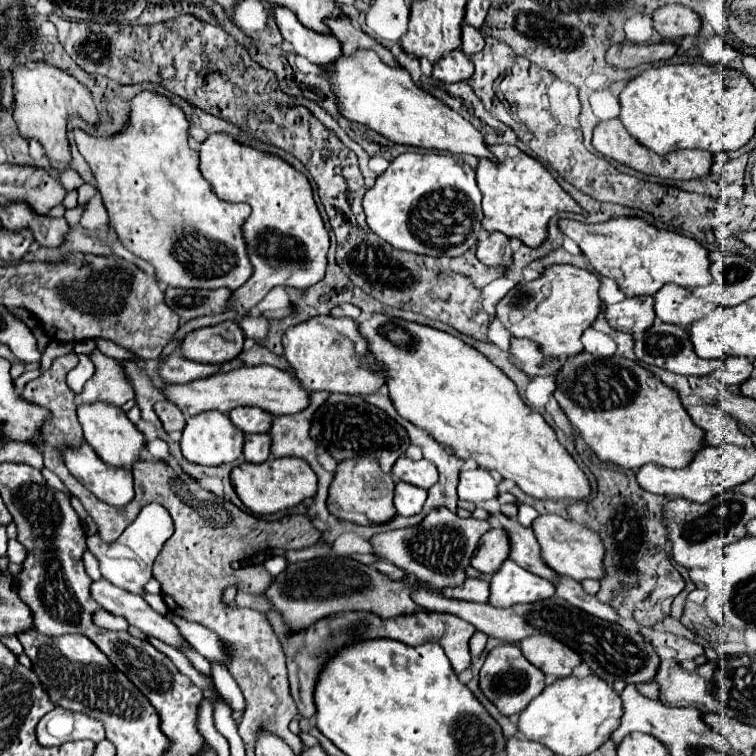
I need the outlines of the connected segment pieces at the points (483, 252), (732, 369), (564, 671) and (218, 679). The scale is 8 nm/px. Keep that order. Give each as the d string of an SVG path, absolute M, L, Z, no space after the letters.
M492 232L488 238L484 238L482 242L478 242L476 256L478 256L478 260L484 266L490 266L490 268L508 270L510 264L512 264L510 242L500 232Z
M726 358L722 368L716 372L716 378L722 382L722 384L742 384L750 378L752 374L752 362L748 358Z
M530 636L520 642L520 650L548 678L566 678L572 674L572 668L582 662L572 648L552 640L552 636Z
M210 662L212 666L212 682L216 686L216 690L222 694L222 698L228 700L228 704L232 706L234 712L242 712L244 710L244 698L242 692L236 684L236 680L232 680L228 668L224 668L224 664L220 662Z

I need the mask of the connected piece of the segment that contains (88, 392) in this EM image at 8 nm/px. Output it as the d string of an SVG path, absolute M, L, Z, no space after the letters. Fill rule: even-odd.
M94 350L88 354L92 364L96 366L96 374L86 382L82 390L82 402L110 402L116 406L122 406L128 400L134 400L132 384L128 384L128 374L124 372L122 362L104 356L100 350Z

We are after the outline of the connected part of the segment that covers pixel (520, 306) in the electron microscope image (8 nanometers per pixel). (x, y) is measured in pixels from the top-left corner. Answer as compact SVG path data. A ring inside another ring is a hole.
M550 266L546 272L526 284L512 288L496 306L498 320L514 338L528 338L540 344L546 356L576 356L584 350L580 336L600 312L600 280L596 274L576 266Z

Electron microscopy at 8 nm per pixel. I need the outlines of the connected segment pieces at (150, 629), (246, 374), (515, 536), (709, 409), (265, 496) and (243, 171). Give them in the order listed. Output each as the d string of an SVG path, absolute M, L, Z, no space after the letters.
M104 578L98 582L92 582L90 594L104 610L108 610L114 616L126 618L128 624L140 628L144 634L156 636L172 644L174 648L180 648L180 644L184 642L178 628L166 616L160 616L158 612L154 612L142 594L124 592L122 588L112 586Z
M272 366L238 368L226 374L216 374L210 378L188 382L188 384L170 384L168 388L164 388L164 394L188 416L194 416L206 410L218 410L228 414L238 406L258 406L274 416L282 416L282 414L298 414L306 410L310 404L310 392L304 390L292 374Z
M500 512L494 514L494 518L510 534L510 542L512 542L510 558L514 562L518 562L522 568L528 568L530 572L534 572L534 574L538 574L546 580L556 580L556 576L560 576L558 572L552 572L552 568L548 568L548 564L544 564L544 560L540 560L540 546L538 546L536 536L534 536L532 530L520 526L518 522L506 518Z
M712 404L690 406L688 414L696 426L706 430L706 436L704 436L706 446L720 446L722 442L736 444L736 446L752 446L752 440L740 432L738 422L726 412L718 410L716 406Z
M292 456L270 458L262 464L242 462L232 470L232 484L240 500L256 514L274 514L280 510L288 510L316 494L316 474L304 460Z
M214 134L200 144L200 172L220 200L250 204L252 214L244 224L244 238L254 274L242 288L232 292L232 308L228 308L228 312L186 322L176 332L176 340L182 340L192 330L246 316L276 286L310 288L320 282L326 272L326 252L330 246L328 232L312 198L310 182L278 156L242 146L226 134Z

